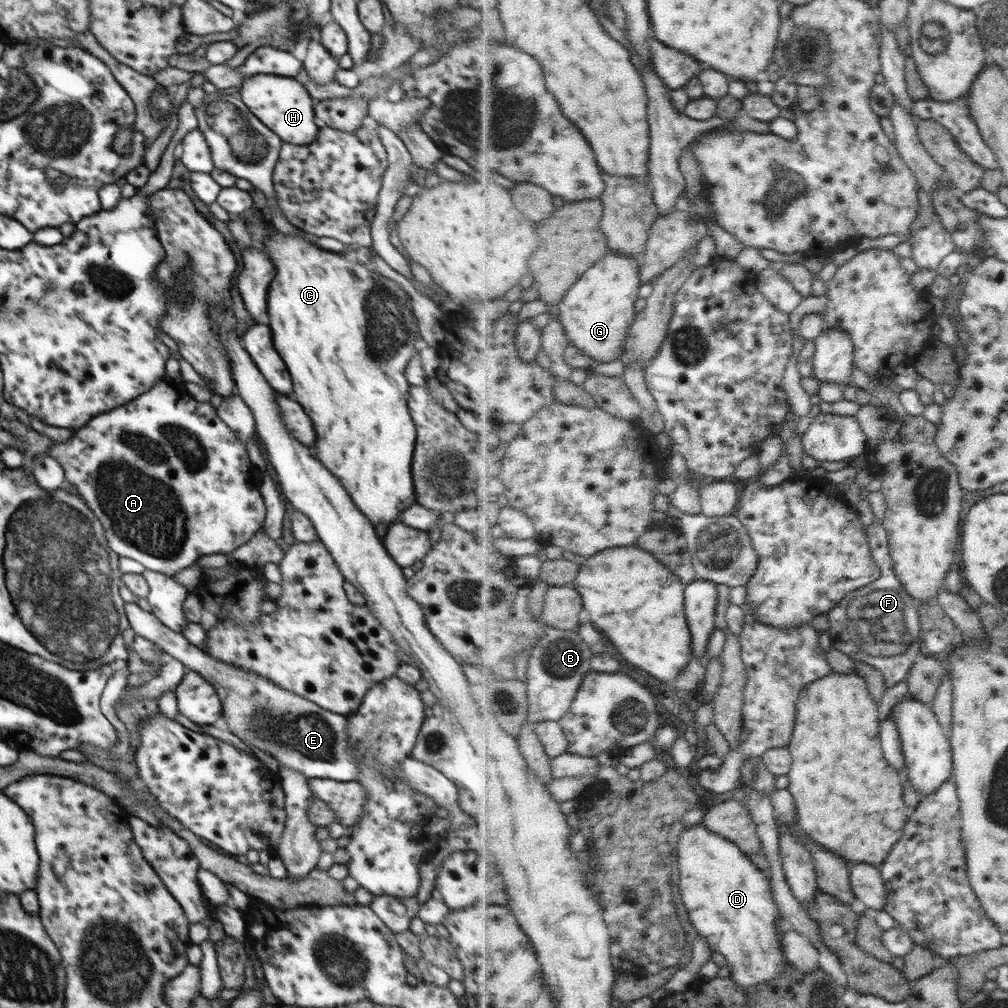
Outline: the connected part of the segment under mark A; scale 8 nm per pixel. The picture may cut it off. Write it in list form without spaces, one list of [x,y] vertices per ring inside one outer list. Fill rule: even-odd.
[[[167,379],[162,380],[148,392],[144,392],[126,405],[97,414],[83,428],[76,430],[73,437],[62,443],[53,442],[46,456],[55,458],[64,469],[65,482],[72,484],[78,494],[86,501],[88,508],[97,516],[103,526],[108,546],[120,557],[138,561],[146,569],[173,577],[184,568],[190,568],[202,556],[208,554],[228,554],[248,542],[260,530],[265,522],[265,504],[260,493],[261,474],[254,468],[248,458],[245,444],[236,438],[224,422],[218,417],[217,409],[208,402],[198,402],[183,388]]]

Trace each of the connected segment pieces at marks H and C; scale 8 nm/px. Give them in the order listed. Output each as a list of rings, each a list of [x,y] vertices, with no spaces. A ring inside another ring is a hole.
[[[272,74],[244,77],[240,82],[241,101],[260,122],[276,133],[284,143],[308,145],[317,139],[320,123],[315,118],[315,100],[297,78],[280,78]]]
[[[270,222],[267,230],[270,240],[263,240],[264,243],[259,245],[276,264],[276,278],[268,288],[268,325],[274,348],[292,378],[294,398],[312,418],[316,432],[315,457],[339,478],[356,509],[373,525],[379,522],[386,526],[395,524],[399,522],[403,510],[416,504],[411,473],[416,430],[408,408],[411,385],[405,372],[420,345],[416,343],[417,318],[410,307],[409,293],[397,282],[379,276],[369,266],[358,263],[353,256],[326,252],[306,238],[286,236],[276,230],[270,232]],[[368,344],[380,360],[370,356]]]

